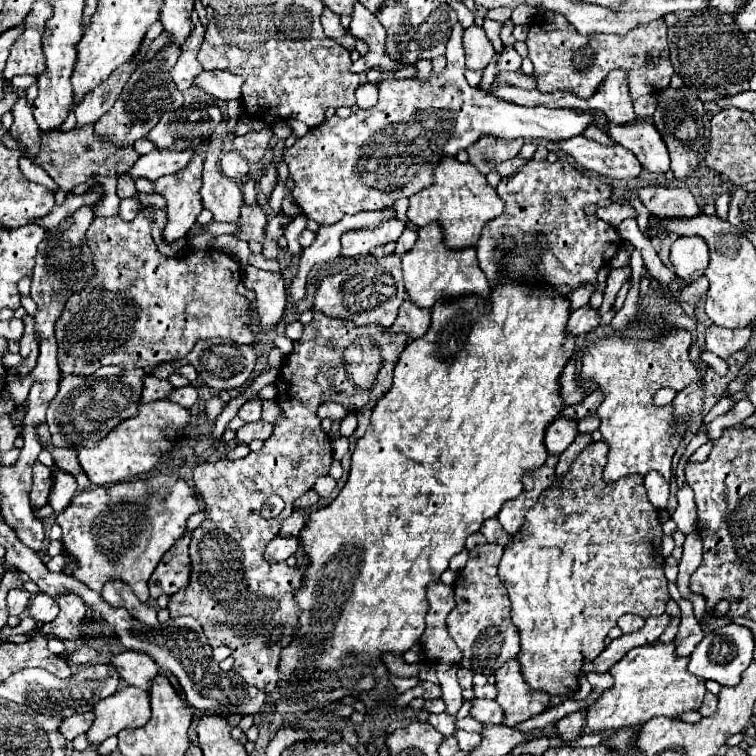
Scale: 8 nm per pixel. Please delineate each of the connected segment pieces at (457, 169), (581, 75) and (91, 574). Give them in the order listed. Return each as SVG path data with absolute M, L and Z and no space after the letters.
M444 158L434 170L434 182L414 194L408 206L408 220L422 228L430 222L438 222L444 234L444 244L448 250L476 248L482 228L504 212L504 202L498 198L496 190L488 186L486 176L482 176L470 162L462 164L456 158Z
M538 10L530 24L528 32L528 58L534 64L536 88L544 94L568 90L578 98L588 98L604 78L620 68L628 72L630 96L654 94L660 88L668 88L670 78L674 76L674 66L670 62L670 50L666 40L664 20L656 20L644 26L638 26L638 36L618 36L618 34L600 34L600 36L582 36L568 24L568 20L558 12Z
M156 474L146 480L136 482L120 482L112 486L98 486L94 490L82 490L78 492L68 508L56 516L56 522L62 528L62 546L64 552L76 558L78 566L74 568L72 576L80 582L84 582L88 588L100 594L100 588L112 576L116 580L124 580L132 592L136 592L140 602L148 602L148 578L162 560L162 556L170 550L170 546L186 532L186 520L188 516L200 512L202 506L196 500L196 492L188 486L186 480L174 476L174 474Z

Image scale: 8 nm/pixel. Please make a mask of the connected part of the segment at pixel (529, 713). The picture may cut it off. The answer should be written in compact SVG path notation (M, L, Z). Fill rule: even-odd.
M518 660L504 662L496 672L496 702L504 710L504 724L516 726L548 708L548 694L534 692L526 686Z

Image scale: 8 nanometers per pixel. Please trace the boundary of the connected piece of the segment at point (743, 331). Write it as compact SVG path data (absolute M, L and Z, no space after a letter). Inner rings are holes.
M710 324L706 328L706 338L704 338L706 350L710 350L716 356L726 360L730 354L734 354L746 346L746 342L750 340L750 332L752 332L752 326L740 328L740 330L728 330L728 328Z

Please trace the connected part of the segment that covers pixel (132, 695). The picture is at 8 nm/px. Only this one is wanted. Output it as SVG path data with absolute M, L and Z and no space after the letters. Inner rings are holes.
M126 686L100 700L94 706L94 714L96 720L86 734L90 742L100 744L124 728L140 728L150 720L150 692L136 686Z

